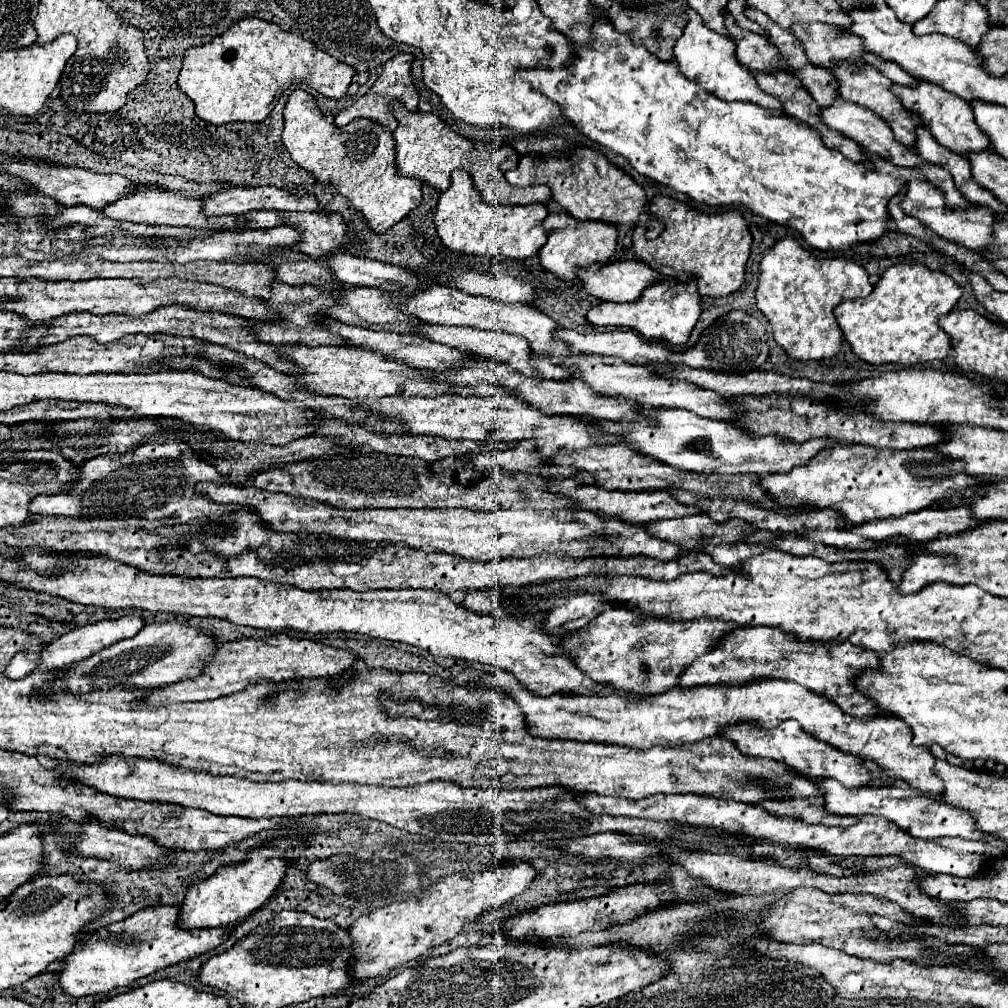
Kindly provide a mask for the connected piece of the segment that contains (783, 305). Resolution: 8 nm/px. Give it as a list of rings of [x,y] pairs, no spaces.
[[[784,236],[762,254],[756,306],[768,318],[776,342],[796,360],[822,360],[838,352],[842,330],[834,318],[834,306],[848,298],[866,298],[872,292],[868,272],[848,258],[816,258],[802,244]]]

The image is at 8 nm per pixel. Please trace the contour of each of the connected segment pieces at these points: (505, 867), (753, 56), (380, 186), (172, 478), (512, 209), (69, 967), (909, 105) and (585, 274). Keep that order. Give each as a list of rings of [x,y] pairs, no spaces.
[[[528,862],[500,864],[482,872],[456,872],[444,876],[428,886],[428,890],[412,896],[404,902],[388,904],[358,918],[350,936],[354,940],[354,962],[352,970],[358,982],[388,976],[406,962],[422,956],[430,948],[452,940],[468,922],[474,922],[488,908],[500,906],[516,896],[520,896],[536,878],[536,870]]]
[[[726,16],[726,28],[730,32],[730,38],[736,42],[738,60],[754,70],[754,72],[778,72],[788,70],[788,64],[778,56],[778,48],[774,48],[770,42],[766,44],[766,38],[760,34],[754,34],[750,30],[742,30],[734,18]]]
[[[294,90],[286,102],[282,142],[298,166],[306,168],[318,180],[338,186],[338,192],[344,194],[352,202],[352,206],[364,214],[364,218],[368,220],[368,226],[374,232],[386,232],[390,226],[400,222],[410,210],[418,208],[418,204],[422,202],[422,182],[418,178],[406,178],[398,174],[396,144],[392,134],[382,124],[374,120],[366,120],[366,118],[356,118],[348,126],[338,128],[336,124],[326,120],[314,96],[306,90]]]
[[[166,436],[166,440],[154,440],[146,442],[138,448],[138,462],[128,460],[128,456],[118,456],[118,454],[106,454],[92,458],[84,462],[82,466],[76,466],[80,472],[80,480],[76,482],[70,492],[54,494],[54,496],[38,496],[30,504],[32,514],[50,514],[50,516],[84,516],[84,518],[146,518],[146,520],[164,520],[164,518],[174,518],[174,520],[194,520],[194,518],[212,518],[216,520],[218,516],[224,516],[228,512],[234,512],[238,506],[222,506],[214,504],[210,500],[204,500],[202,496],[194,494],[194,486],[200,480],[212,480],[212,482],[226,482],[230,484],[228,478],[222,478],[212,464],[196,456],[188,444],[172,440]]]
[[[466,170],[452,172],[452,184],[446,192],[442,192],[436,208],[436,230],[442,244],[450,250],[476,254],[476,256],[498,256],[504,254],[508,258],[530,258],[546,244],[546,232],[542,228],[542,220],[548,216],[546,204],[532,204],[532,206],[508,206],[508,204],[490,204],[484,202],[480,192],[474,186],[472,176]]]
[[[152,906],[146,910],[128,916],[122,922],[100,928],[94,934],[86,934],[76,950],[64,960],[58,974],[60,986],[66,994],[80,998],[88,994],[102,994],[114,988],[130,986],[134,980],[154,974],[166,966],[196,958],[204,952],[220,946],[228,936],[230,928],[212,928],[212,930],[186,930],[178,924],[180,906]]]
[[[920,80],[920,86],[914,90],[904,88],[904,86],[894,86],[892,90],[902,100],[904,108],[910,112],[916,112],[926,122],[932,136],[950,152],[966,156],[966,154],[974,154],[974,152],[982,152],[982,150],[992,150],[990,138],[974,122],[974,112],[970,108],[970,104],[966,100],[962,100],[960,96],[954,96],[952,92],[946,92],[938,84],[930,84],[926,80]]]
[[[628,260],[582,268],[578,270],[578,280],[588,294],[600,300],[634,302],[648,284],[662,280],[662,276],[644,262]]]

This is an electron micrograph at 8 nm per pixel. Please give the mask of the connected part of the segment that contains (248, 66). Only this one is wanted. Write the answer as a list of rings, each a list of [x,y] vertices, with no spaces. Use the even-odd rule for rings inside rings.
[[[248,18],[248,20],[240,20],[238,24],[234,24],[234,28],[226,30],[222,36],[214,38],[212,42],[188,48],[182,60],[182,70],[178,74],[178,86],[196,104],[196,114],[210,124],[262,122],[272,112],[274,94],[278,92],[280,86],[292,80],[304,80],[306,86],[314,88],[316,92],[328,98],[342,98],[348,92],[348,86],[354,74],[356,70],[350,64],[340,62],[328,52],[316,50],[316,44],[312,40],[286,32],[272,22],[266,22],[260,18]]]

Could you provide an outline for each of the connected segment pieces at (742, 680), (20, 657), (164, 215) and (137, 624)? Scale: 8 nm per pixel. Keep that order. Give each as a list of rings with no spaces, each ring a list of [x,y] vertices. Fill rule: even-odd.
[[[744,628],[728,634],[722,642],[694,660],[692,666],[682,674],[682,686],[698,686],[698,684],[728,684],[742,686],[760,678],[778,678],[796,682],[812,692],[818,692],[830,698],[834,704],[842,708],[842,712],[850,716],[880,716],[886,712],[878,712],[874,700],[862,696],[858,688],[854,688],[854,680],[870,668],[878,668],[880,658],[876,652],[858,648],[850,642],[842,644],[814,644],[814,640],[794,640],[794,636],[786,636],[786,632],[778,632],[778,628]]]
[[[22,652],[22,654],[16,654],[16,656],[10,660],[10,664],[8,664],[8,668],[6,668],[6,676],[12,678],[12,680],[18,680],[18,678],[22,678],[22,676],[28,676],[34,668],[36,668],[34,662],[30,662],[30,660],[26,658],[26,654]]]
[[[158,188],[138,190],[126,198],[116,200],[114,204],[108,204],[102,212],[114,220],[128,220],[134,224],[148,224],[148,226],[190,226],[190,228],[210,228],[210,230],[234,228],[234,216],[206,216],[202,212],[202,200],[186,198],[182,194],[164,192],[164,190],[158,192]]]
[[[136,612],[132,614],[126,614],[118,620],[102,620],[102,622],[96,622],[96,624],[88,624],[88,626],[82,626],[82,628],[74,628],[72,632],[68,632],[66,636],[60,636],[58,640],[46,644],[46,648],[40,652],[40,664],[44,664],[46,668],[64,668],[64,666],[70,666],[78,660],[88,660],[94,652],[100,652],[102,648],[108,648],[110,644],[116,644],[124,638],[132,638],[136,636],[142,628],[144,628],[144,618]]]

